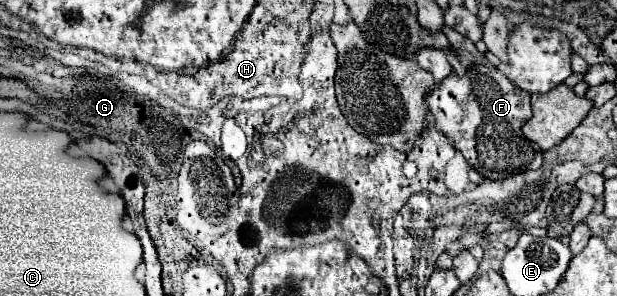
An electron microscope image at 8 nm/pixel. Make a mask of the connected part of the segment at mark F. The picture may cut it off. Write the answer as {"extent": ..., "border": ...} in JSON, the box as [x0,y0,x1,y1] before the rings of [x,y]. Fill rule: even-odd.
{"extent":[427,65,543,181],"border":[[[471,65],[463,77],[451,73],[427,95],[435,127],[451,145],[461,151],[465,161],[485,179],[499,181],[521,171],[539,169],[543,153],[525,139],[521,127],[531,117],[529,93],[517,89],[501,69],[493,65]]]}

